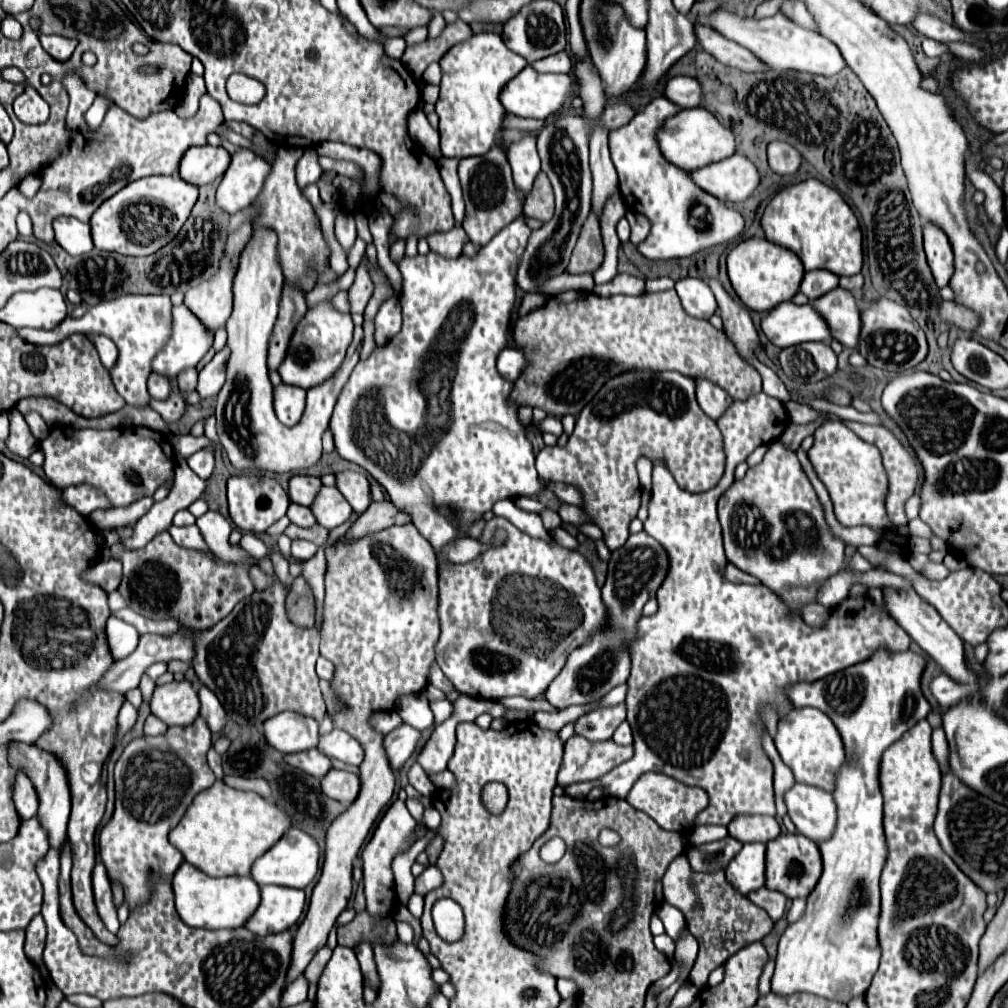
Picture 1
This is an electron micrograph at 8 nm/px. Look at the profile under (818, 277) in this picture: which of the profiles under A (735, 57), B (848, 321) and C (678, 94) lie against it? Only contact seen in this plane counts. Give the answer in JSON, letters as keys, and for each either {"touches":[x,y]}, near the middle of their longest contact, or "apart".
{"A":"apart","B":{"touches":[826,294]},"C":"apart"}

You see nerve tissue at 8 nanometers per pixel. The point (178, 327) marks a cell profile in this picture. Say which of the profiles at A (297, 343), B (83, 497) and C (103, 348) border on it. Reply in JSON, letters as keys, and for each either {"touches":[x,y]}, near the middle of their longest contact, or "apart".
{"A":"apart","B":"apart","C":"apart"}

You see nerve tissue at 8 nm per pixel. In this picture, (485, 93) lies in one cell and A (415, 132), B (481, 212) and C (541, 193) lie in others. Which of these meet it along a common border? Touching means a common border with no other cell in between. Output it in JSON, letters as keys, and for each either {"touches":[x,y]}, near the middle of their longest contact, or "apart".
{"A":{"touches":[438,142]},"B":{"touches":[485,153]},"C":"apart"}

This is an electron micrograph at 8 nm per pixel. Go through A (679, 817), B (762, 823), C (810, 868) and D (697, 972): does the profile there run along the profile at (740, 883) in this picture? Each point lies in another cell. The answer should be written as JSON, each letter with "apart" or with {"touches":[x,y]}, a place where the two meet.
{"A":"apart","B":{"touches":[754,842]},"C":{"touches":[764,865]},"D":{"touches":[733,886]}}

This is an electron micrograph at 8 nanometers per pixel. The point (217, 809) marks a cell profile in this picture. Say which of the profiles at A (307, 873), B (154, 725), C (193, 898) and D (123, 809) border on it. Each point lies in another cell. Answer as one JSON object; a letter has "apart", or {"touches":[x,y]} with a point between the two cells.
{"A":{"touches":[267,850]},"B":"apart","C":{"touches":[214,876]},"D":{"touches":[181,819]}}

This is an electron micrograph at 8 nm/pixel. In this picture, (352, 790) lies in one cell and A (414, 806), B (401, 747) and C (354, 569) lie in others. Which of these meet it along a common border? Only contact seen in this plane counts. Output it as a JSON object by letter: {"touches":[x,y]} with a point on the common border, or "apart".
{"A":"apart","B":"apart","C":{"touches":[359,791]}}

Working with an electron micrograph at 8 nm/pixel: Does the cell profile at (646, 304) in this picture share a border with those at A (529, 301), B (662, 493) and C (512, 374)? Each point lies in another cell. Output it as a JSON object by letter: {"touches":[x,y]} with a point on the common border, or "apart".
{"A":{"touches":[534,308]},"B":{"touches":[748,396]},"C":{"touches":[525,356]}}

